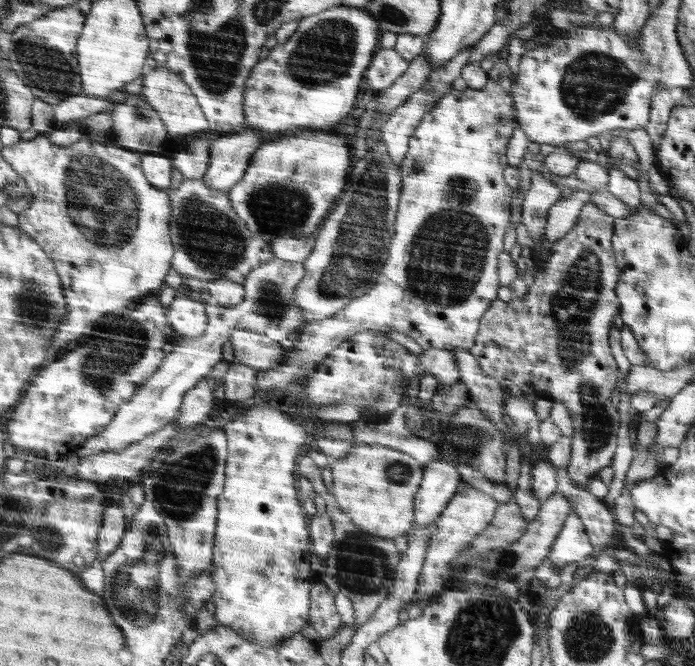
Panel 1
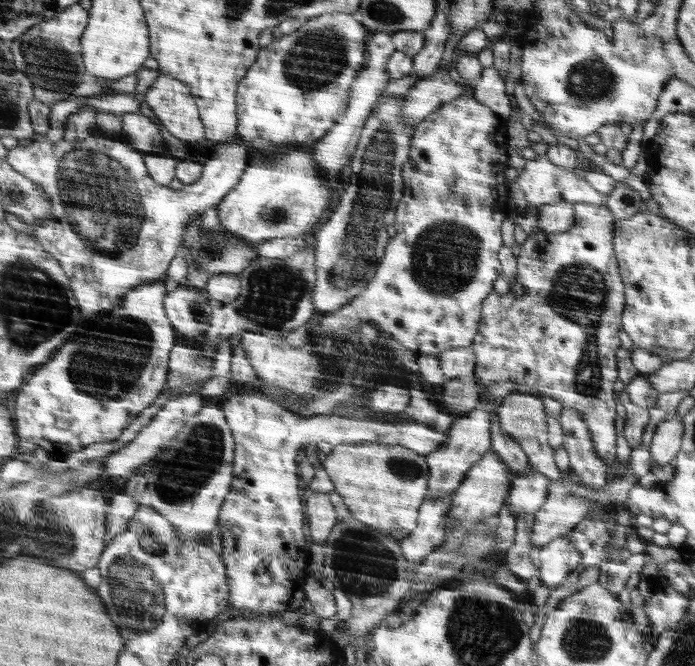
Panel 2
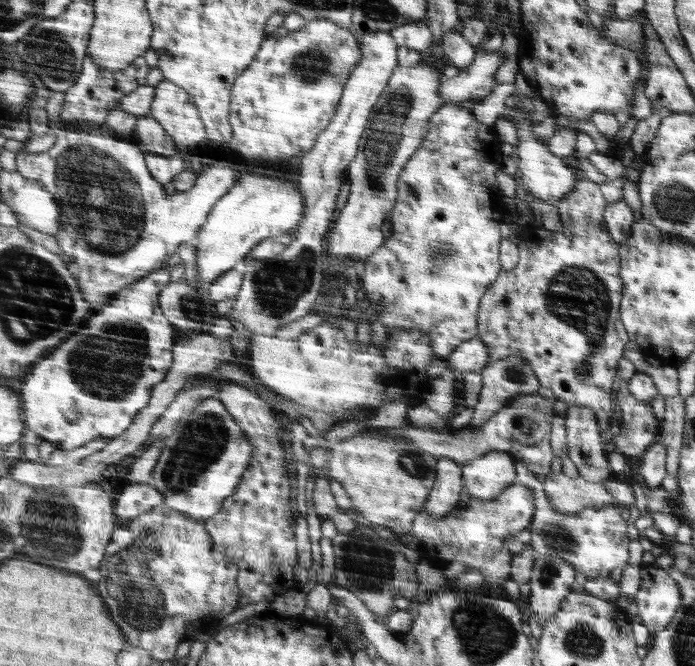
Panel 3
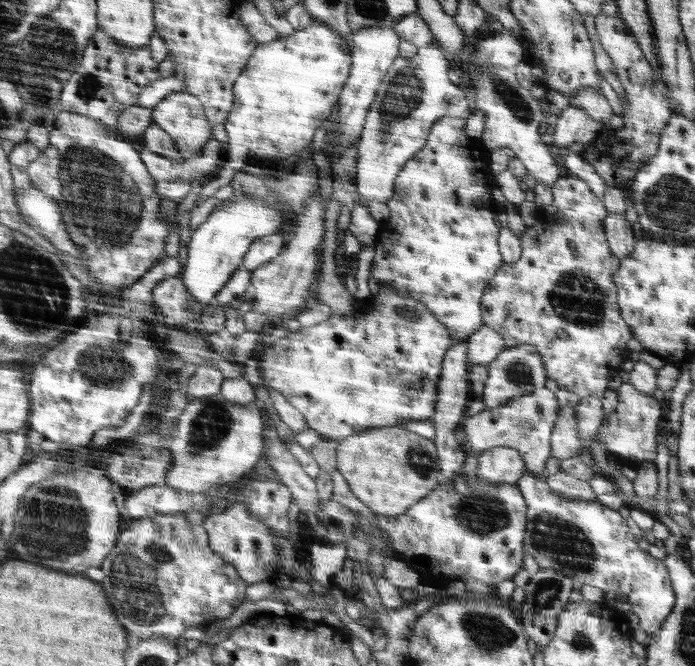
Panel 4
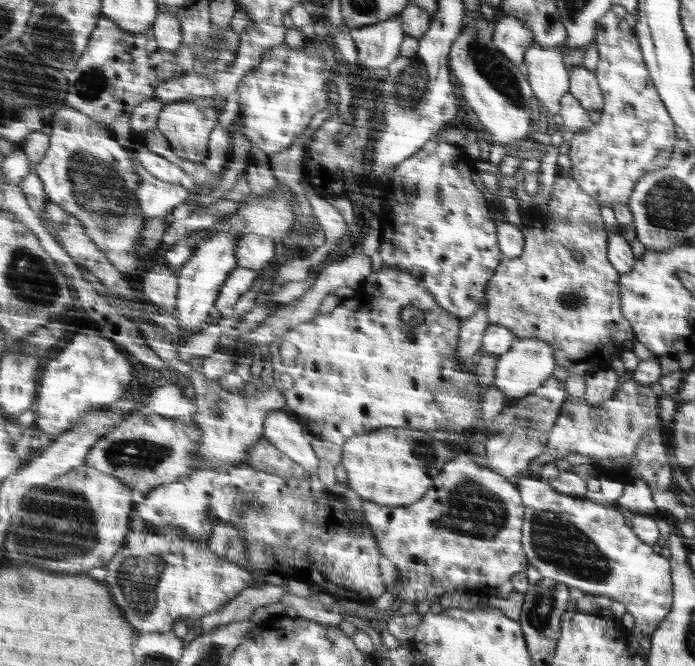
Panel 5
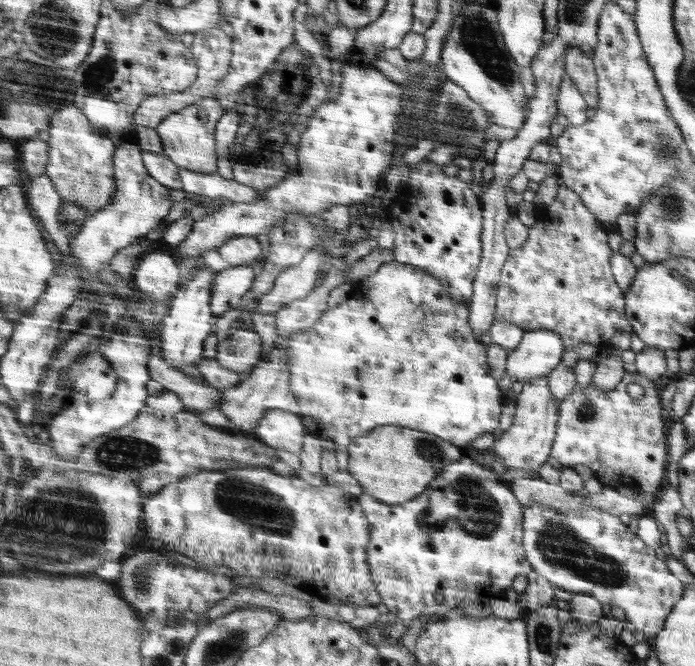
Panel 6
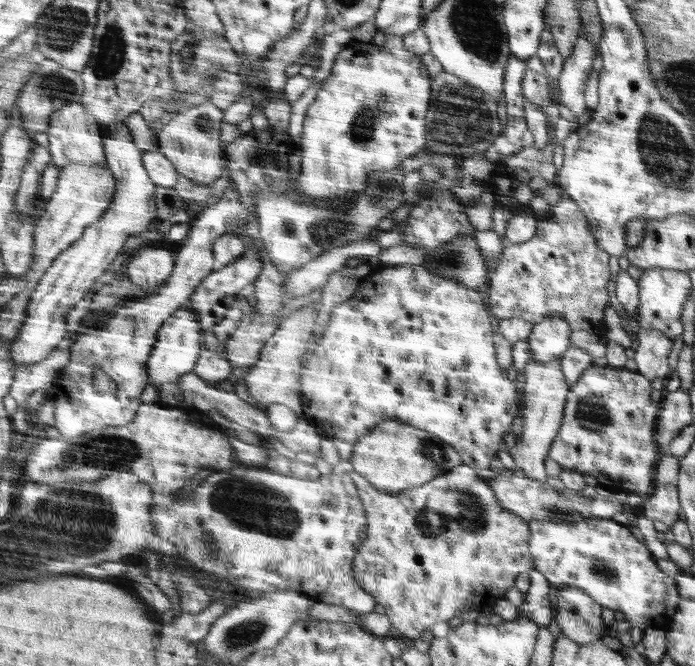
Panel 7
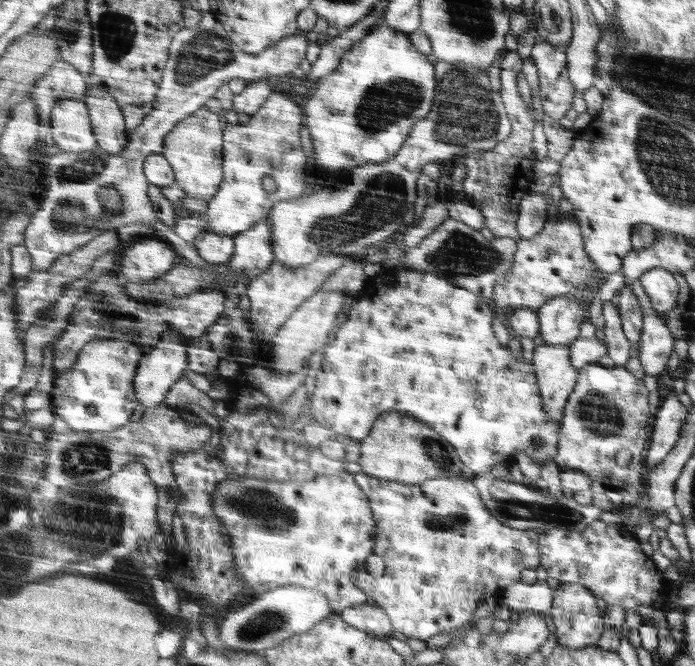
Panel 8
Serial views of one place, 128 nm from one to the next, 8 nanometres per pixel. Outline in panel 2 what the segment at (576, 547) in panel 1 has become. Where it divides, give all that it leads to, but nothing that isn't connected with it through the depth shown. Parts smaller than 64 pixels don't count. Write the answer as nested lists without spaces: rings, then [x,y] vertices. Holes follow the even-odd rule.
[[[565,536],[555,537],[546,543],[535,556],[540,564],[540,581],[548,589],[560,586],[581,563],[581,556]]]

